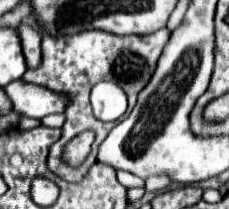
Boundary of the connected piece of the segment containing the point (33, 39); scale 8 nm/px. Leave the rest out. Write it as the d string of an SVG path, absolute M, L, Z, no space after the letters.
M22 23L18 27L20 39L22 39L22 49L24 49L24 57L26 57L26 67L28 69L36 69L40 65L40 33L36 33L34 27Z

